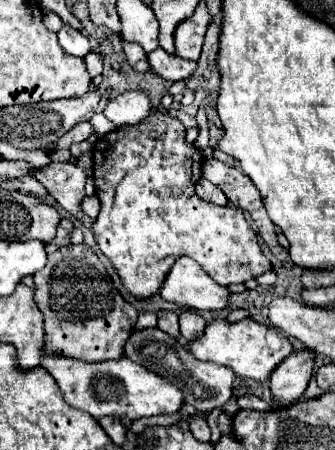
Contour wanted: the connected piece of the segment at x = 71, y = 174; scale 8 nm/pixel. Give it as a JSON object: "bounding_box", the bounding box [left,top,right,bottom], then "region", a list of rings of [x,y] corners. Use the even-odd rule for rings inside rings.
{"bounding_box":[30,154,94,230],"region":[[[84,154],[78,158],[78,164],[70,162],[52,162],[48,166],[42,166],[34,170],[30,176],[36,178],[42,186],[46,186],[48,194],[56,198],[56,202],[72,214],[72,218],[78,222],[80,228],[92,230],[94,220],[84,214],[82,200],[84,200],[84,182],[86,174],[92,172],[92,158],[90,154]]]}

